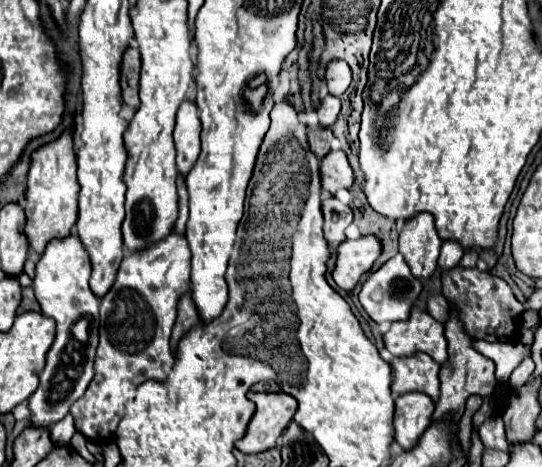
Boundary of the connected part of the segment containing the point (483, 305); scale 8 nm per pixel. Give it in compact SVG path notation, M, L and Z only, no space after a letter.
M452 267L442 273L442 293L446 299L450 299L464 321L466 331L474 339L484 339L484 341L510 341L516 331L520 329L520 313L526 309L514 295L510 285L492 275L490 271L480 271L476 267Z

